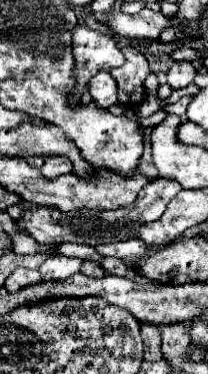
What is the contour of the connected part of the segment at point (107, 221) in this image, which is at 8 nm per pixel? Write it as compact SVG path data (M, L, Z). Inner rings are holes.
M155 178L149 186L145 186L137 200L125 208L117 210L79 210L75 214L63 214L61 210L47 208L47 206L27 206L21 220L17 222L21 230L29 232L39 244L63 244L63 242L79 242L87 246L97 244L111 244L127 238L135 238L139 226L157 220L163 210L167 208L167 202L181 190L181 186L167 178Z

